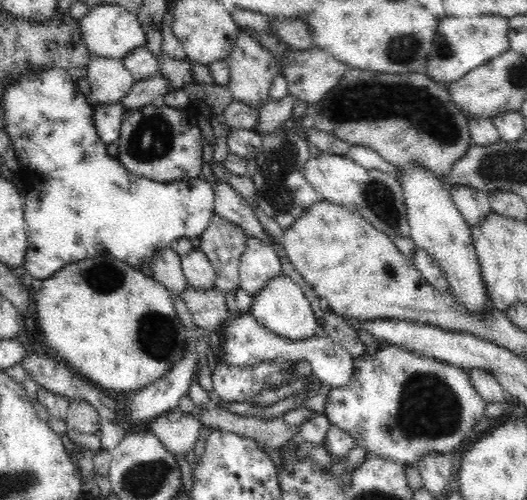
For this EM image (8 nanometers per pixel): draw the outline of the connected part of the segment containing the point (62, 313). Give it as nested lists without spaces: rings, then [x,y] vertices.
[[[100,255],[65,265],[61,270],[56,271],[54,275],[48,277],[48,279],[42,280],[42,288],[36,292],[36,296],[32,299],[32,304],[34,305],[34,319],[37,320],[39,329],[42,329],[42,333],[44,333],[46,345],[52,347],[62,357],[62,361],[72,368],[73,372],[86,375],[91,383],[103,388],[110,394],[125,396],[138,392],[154,383],[162,375],[168,373],[184,357],[184,351],[188,347],[188,338],[186,338],[188,334],[186,334],[186,328],[184,328],[182,322],[180,322],[179,318],[176,318],[174,313],[174,298],[169,288],[164,287],[154,277],[146,276],[142,270],[134,269],[128,263],[124,263],[115,257]]]

